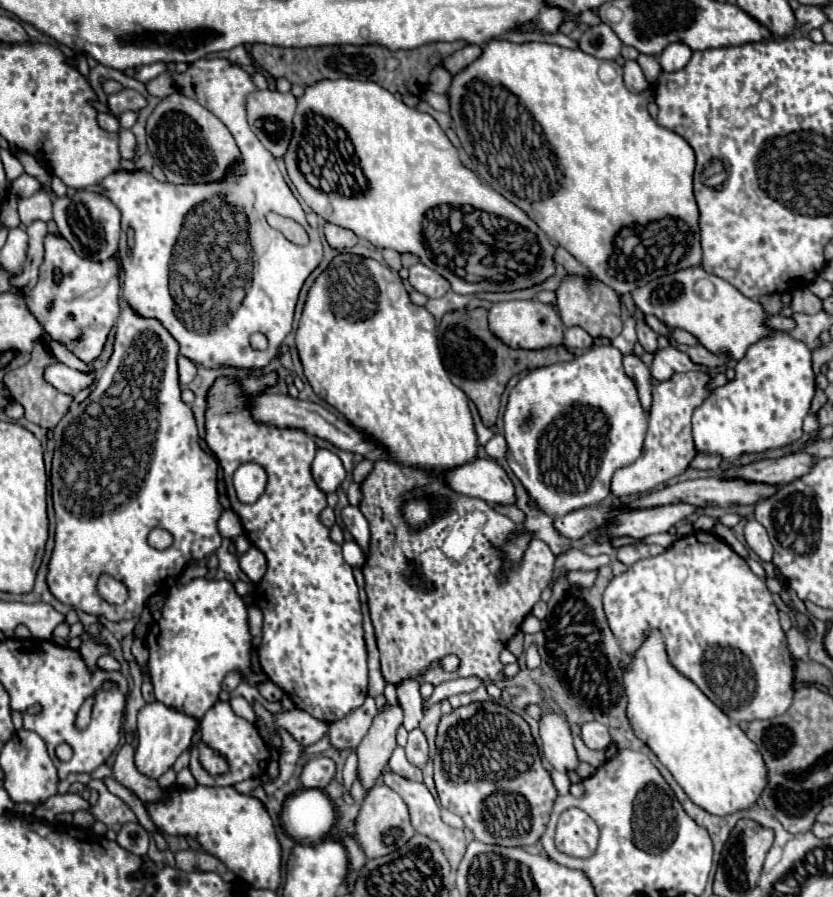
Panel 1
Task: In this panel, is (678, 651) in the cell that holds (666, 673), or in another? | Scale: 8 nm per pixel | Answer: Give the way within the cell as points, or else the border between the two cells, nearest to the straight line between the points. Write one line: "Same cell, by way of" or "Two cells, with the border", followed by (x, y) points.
Two cells, with the border (630, 660), (635, 658), (637, 651), (652, 632), (660, 633), (664, 639), (669, 663), (681, 675), (688, 677), (702, 691)

